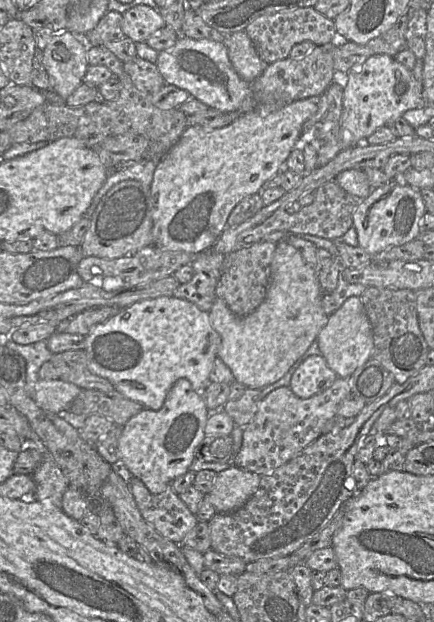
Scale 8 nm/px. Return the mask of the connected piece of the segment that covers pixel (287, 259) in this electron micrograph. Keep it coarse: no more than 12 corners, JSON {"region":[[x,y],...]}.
{"region":[[278,242],[266,297],[209,317],[246,388],[277,382],[327,324],[317,269]]}

